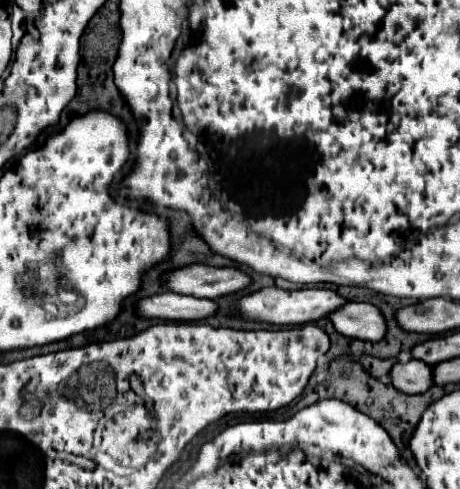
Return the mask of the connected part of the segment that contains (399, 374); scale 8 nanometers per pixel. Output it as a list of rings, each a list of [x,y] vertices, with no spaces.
[[[414,358],[406,364],[394,364],[390,376],[392,384],[398,390],[404,390],[404,394],[424,394],[432,386],[432,368]]]

